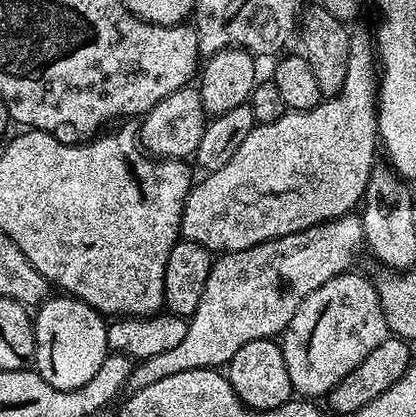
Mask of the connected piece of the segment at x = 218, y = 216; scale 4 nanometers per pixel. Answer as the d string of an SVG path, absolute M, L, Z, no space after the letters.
M355 29L351 31L349 70L345 73L345 85L341 85L341 89L337 94L324 98L313 109L308 111L287 111L279 119L274 119L268 123L256 122L252 126L249 137L245 137L245 141L241 141L237 153L233 153L233 157L229 157L229 161L225 161L225 165L221 165L221 169L204 174L202 176L203 180L200 183L198 180L192 186L191 192L187 194L187 200L183 202L183 216L179 225L182 238L201 244L206 251L226 253L249 249L258 243L264 243L277 237L285 237L289 233L304 231L318 223L324 223L342 215L352 214L360 206L367 188L367 182L371 176L371 168L376 166L375 151L377 155L377 52L372 32L370 30L357 31Z

